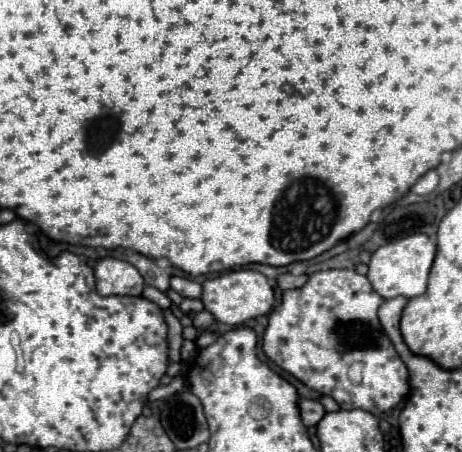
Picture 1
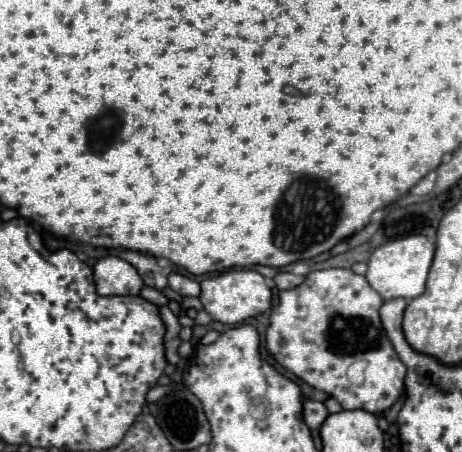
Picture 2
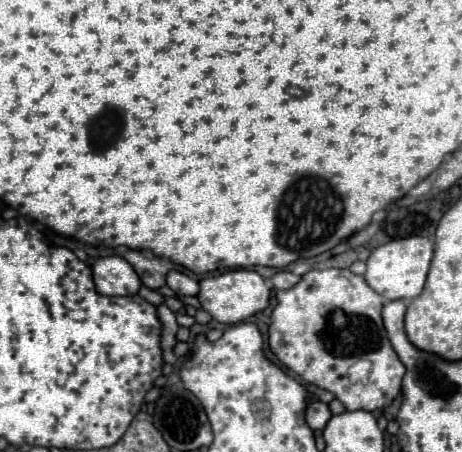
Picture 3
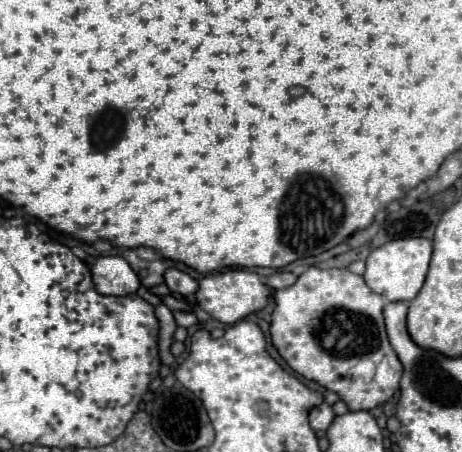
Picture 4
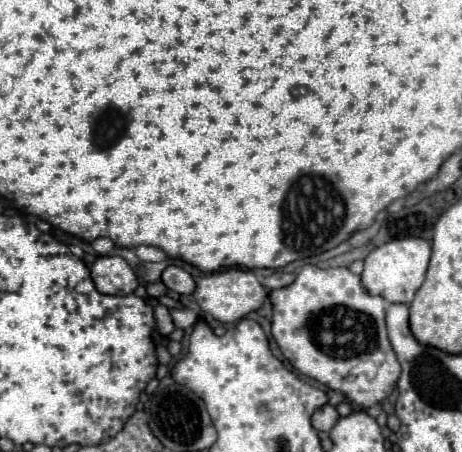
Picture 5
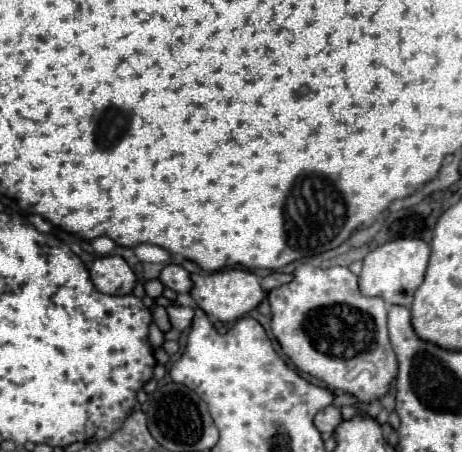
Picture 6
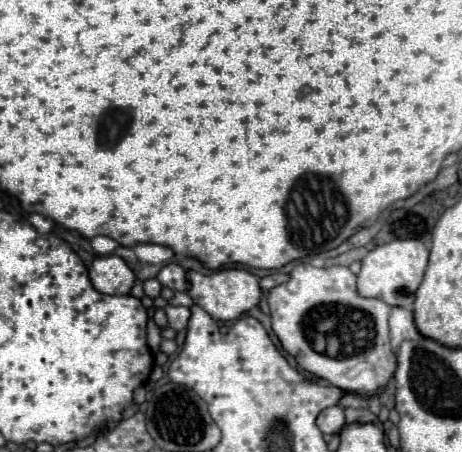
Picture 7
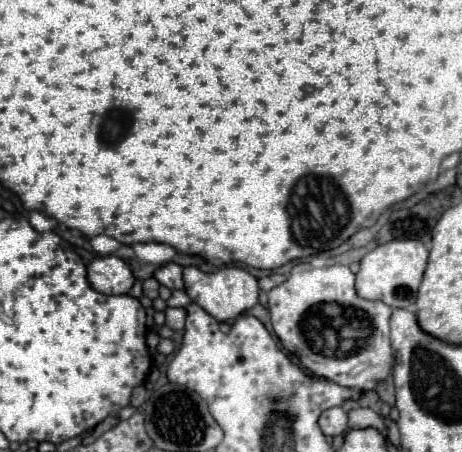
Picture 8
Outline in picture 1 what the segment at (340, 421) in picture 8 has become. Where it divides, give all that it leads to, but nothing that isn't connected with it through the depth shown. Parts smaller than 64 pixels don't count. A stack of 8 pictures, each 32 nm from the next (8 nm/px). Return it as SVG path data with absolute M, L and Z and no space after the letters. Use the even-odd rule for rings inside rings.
M300 400L298 402L298 408L300 408L300 416L302 416L302 422L306 426L316 426L320 422L320 418L324 416L324 408L320 402L316 400Z

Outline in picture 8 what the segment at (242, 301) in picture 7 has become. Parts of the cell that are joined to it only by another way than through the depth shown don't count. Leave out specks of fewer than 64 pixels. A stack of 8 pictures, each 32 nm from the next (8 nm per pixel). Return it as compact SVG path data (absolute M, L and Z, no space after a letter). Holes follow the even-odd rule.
M226 266L226 268L216 268L212 272L200 272L196 268L184 268L184 282L186 282L186 294L192 298L194 304L204 308L212 318L220 322L228 322L238 318L240 314L248 312L252 306L258 304L260 298L260 288L258 280L246 272L244 268L238 266Z

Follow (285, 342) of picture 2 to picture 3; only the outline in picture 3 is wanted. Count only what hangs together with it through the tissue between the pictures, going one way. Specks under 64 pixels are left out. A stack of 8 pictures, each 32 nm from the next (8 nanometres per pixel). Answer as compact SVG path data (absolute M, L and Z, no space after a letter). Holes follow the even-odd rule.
M340 268L310 270L294 288L276 292L276 300L278 304L272 310L272 322L268 328L268 346L284 366L302 376L308 384L332 392L346 410L374 412L392 404L402 390L406 368L396 356L382 326L380 308L384 306L384 298L366 284L364 276Z

